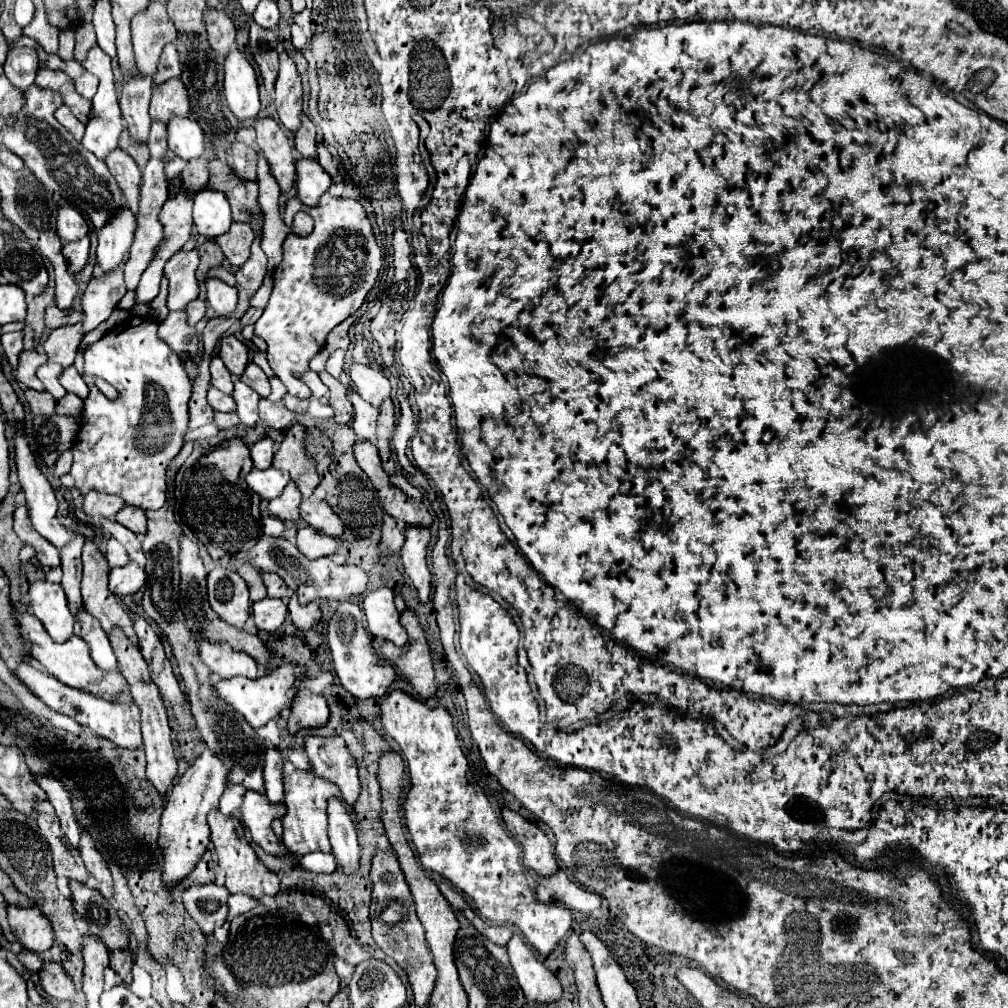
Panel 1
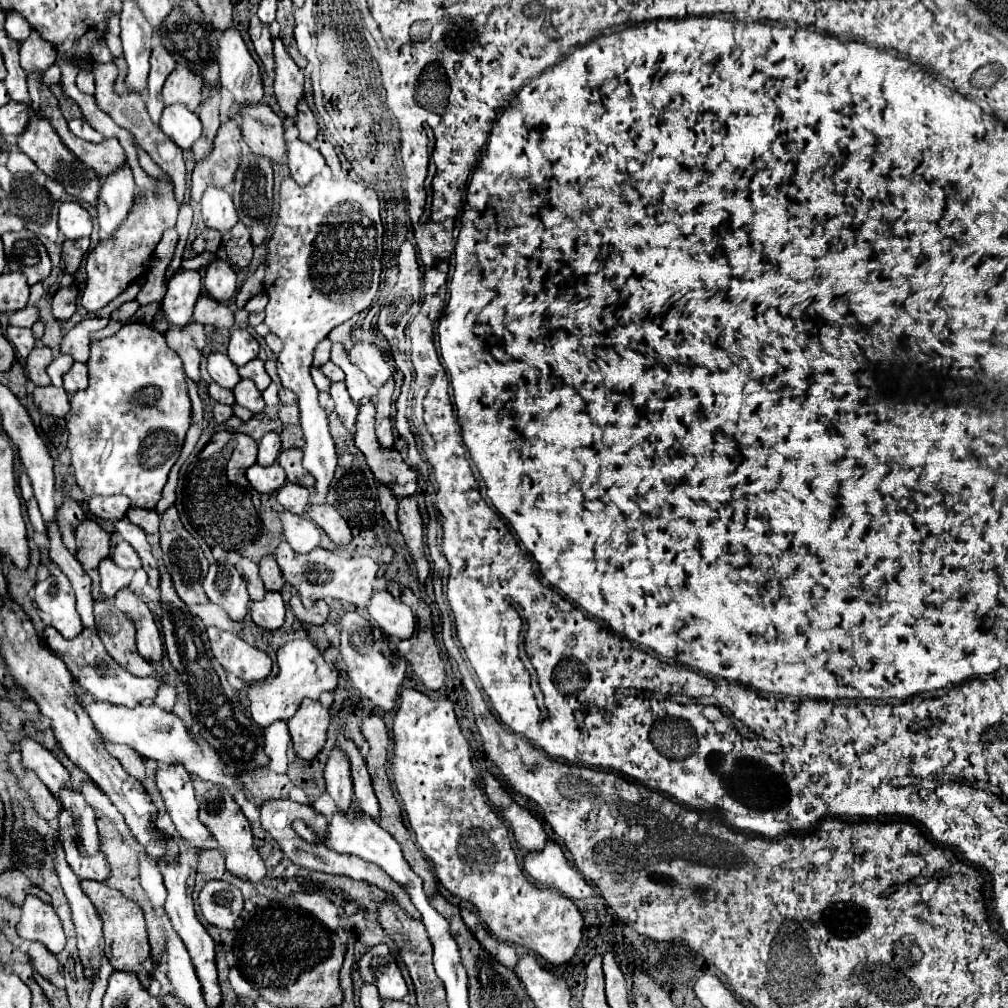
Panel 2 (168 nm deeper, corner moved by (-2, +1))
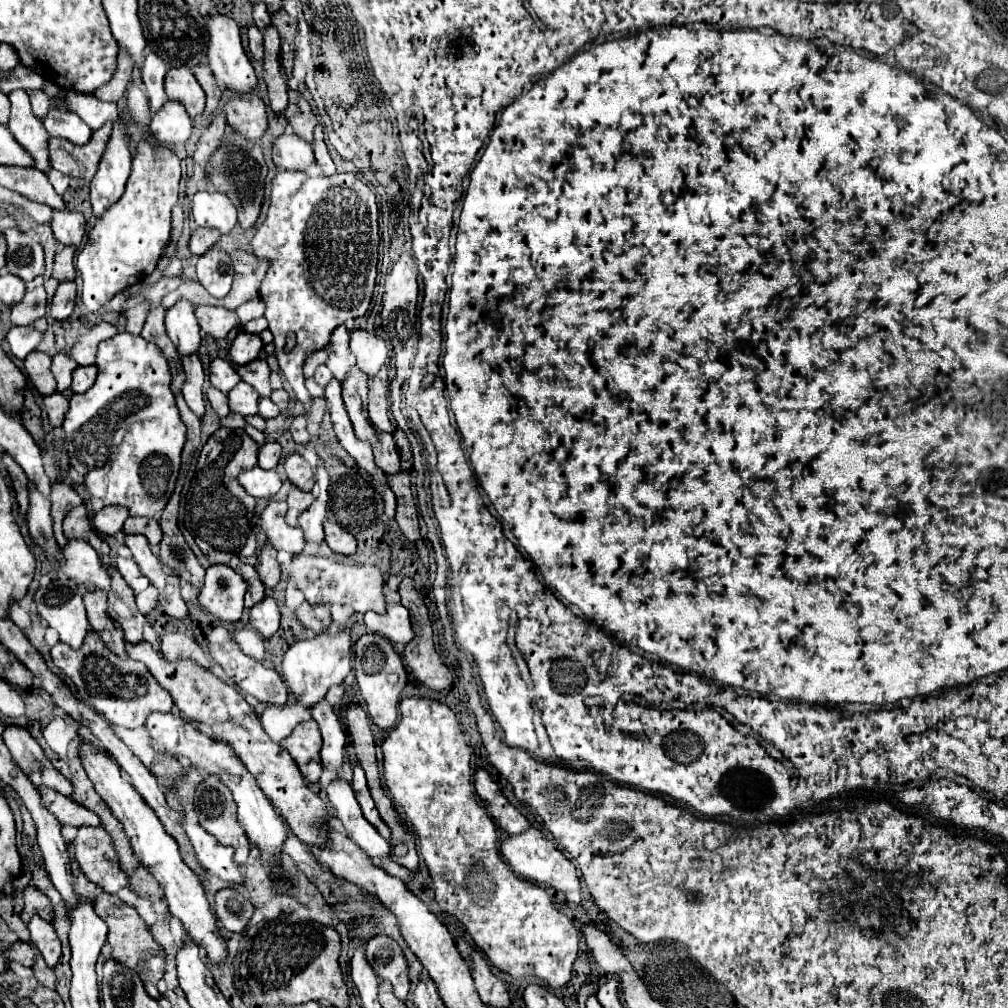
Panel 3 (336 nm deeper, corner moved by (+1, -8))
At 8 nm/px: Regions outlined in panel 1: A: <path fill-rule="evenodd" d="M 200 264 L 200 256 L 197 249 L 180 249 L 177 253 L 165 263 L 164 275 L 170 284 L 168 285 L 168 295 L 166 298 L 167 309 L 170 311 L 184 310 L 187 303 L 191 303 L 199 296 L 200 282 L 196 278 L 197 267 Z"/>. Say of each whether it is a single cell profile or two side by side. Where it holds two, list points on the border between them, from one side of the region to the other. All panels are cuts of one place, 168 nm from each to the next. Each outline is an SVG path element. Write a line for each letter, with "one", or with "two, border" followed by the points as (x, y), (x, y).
A: one

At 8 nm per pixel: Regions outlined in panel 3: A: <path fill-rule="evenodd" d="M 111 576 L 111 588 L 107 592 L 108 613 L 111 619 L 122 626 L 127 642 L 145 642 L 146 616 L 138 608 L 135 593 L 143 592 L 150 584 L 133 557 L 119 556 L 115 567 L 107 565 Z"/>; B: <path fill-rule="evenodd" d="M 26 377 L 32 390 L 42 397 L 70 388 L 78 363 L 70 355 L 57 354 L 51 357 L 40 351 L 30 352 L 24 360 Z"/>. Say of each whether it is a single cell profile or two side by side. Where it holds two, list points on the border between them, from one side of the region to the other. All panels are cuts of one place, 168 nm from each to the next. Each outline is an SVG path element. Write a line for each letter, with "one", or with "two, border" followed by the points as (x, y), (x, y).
A: two, border (115, 567), (123, 580), (135, 592)
B: two, border (52, 357), (50, 371), (55, 380), (55, 388), (57, 390)

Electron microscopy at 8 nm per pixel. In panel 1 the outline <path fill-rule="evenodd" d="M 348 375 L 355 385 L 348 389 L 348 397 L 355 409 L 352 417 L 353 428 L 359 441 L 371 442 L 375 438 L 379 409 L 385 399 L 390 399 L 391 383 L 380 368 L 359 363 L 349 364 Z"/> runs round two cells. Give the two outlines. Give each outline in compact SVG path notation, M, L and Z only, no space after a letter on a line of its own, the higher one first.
M359 363L349 364L348 375L355 385L354 390L365 402L371 404L371 407L377 410L382 407L382 402L385 399L390 399L391 396L391 383L390 380L385 378L384 373L380 368L373 365L363 365Z
M354 388L348 389L348 397L355 409L355 416L352 417L352 422L357 438L359 438L359 441L371 442L375 438L376 423L380 411L371 407L371 404L360 398Z

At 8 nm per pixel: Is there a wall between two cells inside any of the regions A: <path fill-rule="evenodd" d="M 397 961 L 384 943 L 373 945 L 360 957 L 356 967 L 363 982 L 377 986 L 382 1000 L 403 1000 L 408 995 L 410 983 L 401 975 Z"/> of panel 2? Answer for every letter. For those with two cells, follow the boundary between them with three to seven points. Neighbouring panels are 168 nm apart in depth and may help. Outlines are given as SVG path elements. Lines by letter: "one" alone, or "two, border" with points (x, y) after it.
A: one

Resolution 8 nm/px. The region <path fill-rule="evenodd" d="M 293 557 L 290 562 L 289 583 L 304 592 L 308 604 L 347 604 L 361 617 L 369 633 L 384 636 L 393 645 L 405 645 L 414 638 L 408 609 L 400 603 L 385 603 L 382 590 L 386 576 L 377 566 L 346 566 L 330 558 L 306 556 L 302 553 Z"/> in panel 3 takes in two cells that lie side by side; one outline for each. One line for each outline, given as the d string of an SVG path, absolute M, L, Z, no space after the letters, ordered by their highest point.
M297 554L290 562L289 583L304 592L305 601L311 606L321 604L347 604L361 617L367 612L383 614L385 597L382 592L386 576L377 566L346 566L322 556Z
M385 603L383 614L370 611L361 616L361 621L369 633L384 636L393 645L405 645L414 638L408 609L400 603Z

